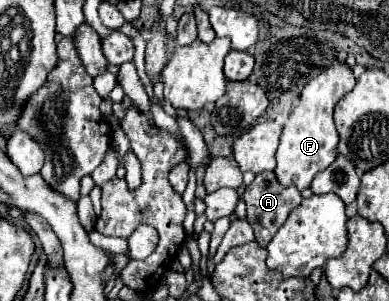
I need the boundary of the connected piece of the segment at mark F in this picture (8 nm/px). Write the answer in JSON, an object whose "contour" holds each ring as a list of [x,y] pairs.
{"contour":[[[334,58],[328,68],[324,68],[316,78],[312,78],[300,94],[300,104],[292,110],[290,120],[284,124],[280,146],[276,152],[276,176],[284,186],[294,184],[298,190],[310,186],[316,172],[328,168],[338,156],[338,132],[334,126],[334,106],[356,86],[356,76],[346,60]]]}

